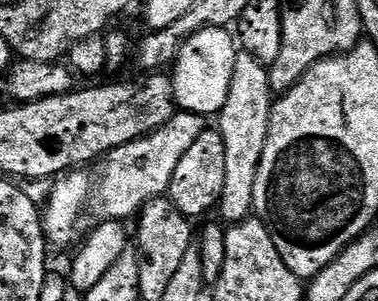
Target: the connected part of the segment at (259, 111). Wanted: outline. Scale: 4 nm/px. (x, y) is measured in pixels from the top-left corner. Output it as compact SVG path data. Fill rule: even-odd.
M245 52L236 56L236 64L232 68L232 84L228 84L228 100L224 100L224 108L216 116L216 128L220 136L224 136L224 192L216 207L216 214L223 223L233 224L251 217L254 209L254 189L256 188L256 172L260 168L260 156L264 156L264 144L268 144L270 118L274 114L276 95L270 87L270 71L264 64Z

